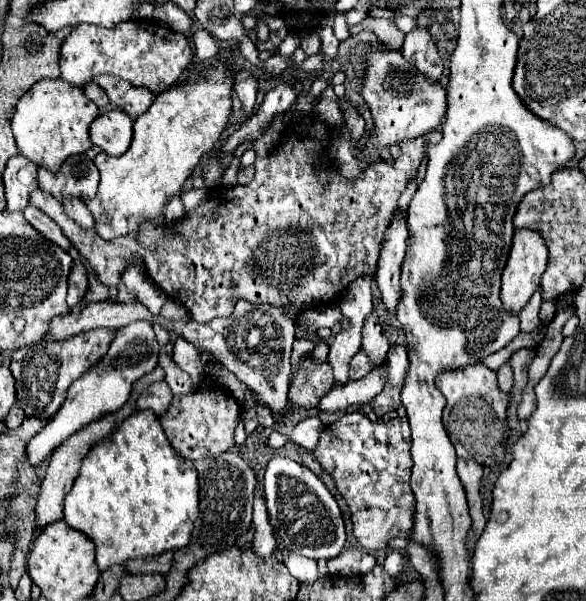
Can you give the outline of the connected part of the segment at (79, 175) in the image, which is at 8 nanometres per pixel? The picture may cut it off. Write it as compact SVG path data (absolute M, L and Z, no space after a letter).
M71 155L57 173L39 167L39 189L63 199L93 199L99 187L99 169L87 155Z

